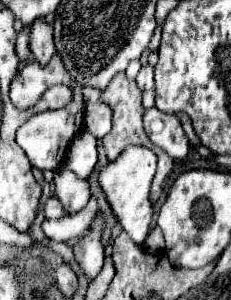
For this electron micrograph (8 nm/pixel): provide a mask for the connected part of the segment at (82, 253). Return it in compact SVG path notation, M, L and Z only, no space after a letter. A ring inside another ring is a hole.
M101 213L95 215L95 223L91 223L89 233L85 237L81 237L79 243L73 245L73 253L75 253L75 261L79 263L79 267L85 271L85 275L91 279L95 279L103 267L103 229L105 229L105 221L101 217Z

